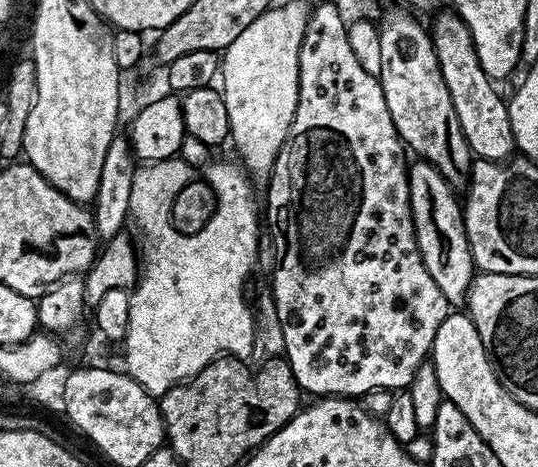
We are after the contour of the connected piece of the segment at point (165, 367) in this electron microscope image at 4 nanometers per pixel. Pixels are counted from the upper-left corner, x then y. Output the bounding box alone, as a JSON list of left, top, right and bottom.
[122,156,262,399]

